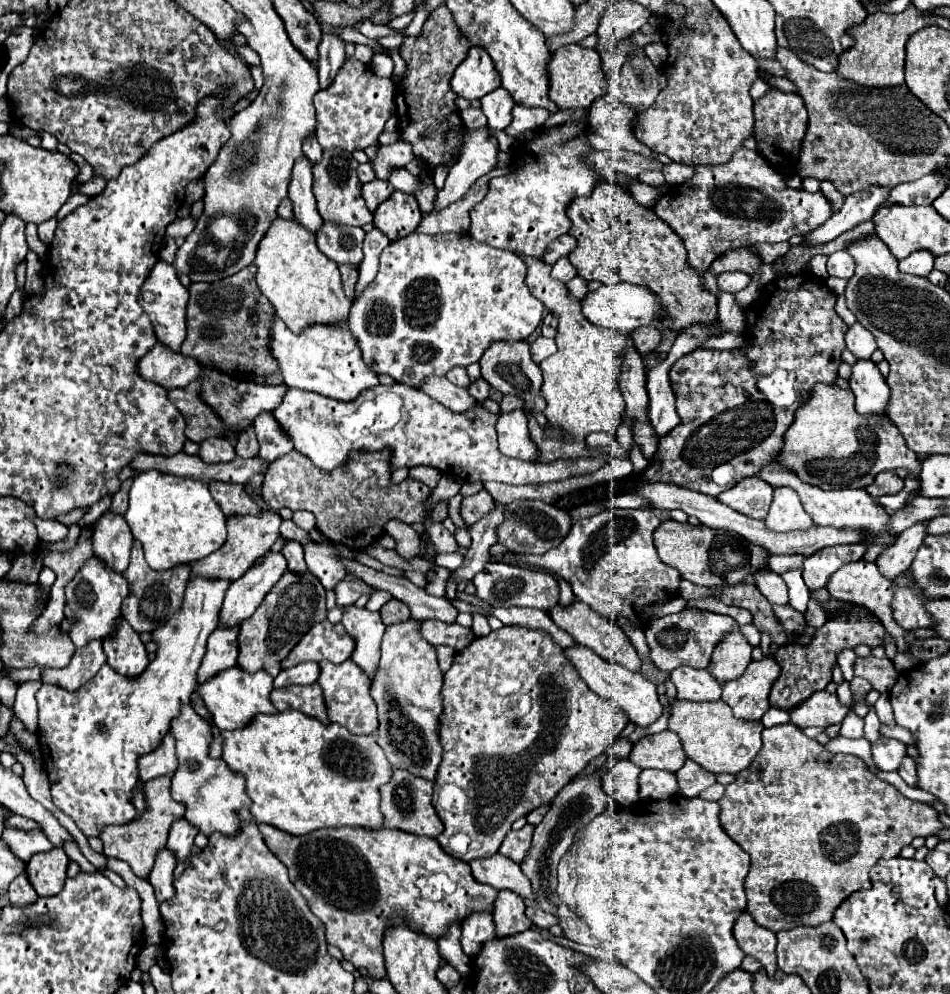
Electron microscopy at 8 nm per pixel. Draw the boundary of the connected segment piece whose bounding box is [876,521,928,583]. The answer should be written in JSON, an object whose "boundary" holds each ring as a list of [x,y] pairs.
{"boundary":[[[928,521],[916,523],[914,527],[904,531],[890,549],[886,549],[878,555],[878,559],[876,559],[878,569],[890,583],[894,583],[896,577],[900,577],[902,573],[908,571],[908,567],[916,555],[916,549],[920,547],[922,539],[926,537],[926,525],[928,525]]]}

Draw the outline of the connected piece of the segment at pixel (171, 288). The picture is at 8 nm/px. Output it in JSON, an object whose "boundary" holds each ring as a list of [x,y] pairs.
{"boundary":[[[158,261],[150,273],[150,277],[146,279],[146,283],[142,286],[141,296],[138,299],[139,305],[146,315],[150,317],[154,331],[156,331],[156,339],[172,349],[174,353],[180,353],[180,343],[184,341],[186,335],[186,303],[188,303],[188,289],[178,281],[176,277],[176,269],[168,263]]]}

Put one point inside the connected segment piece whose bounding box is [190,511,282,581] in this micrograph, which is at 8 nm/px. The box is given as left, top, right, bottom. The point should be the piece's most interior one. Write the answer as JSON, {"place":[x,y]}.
{"place":[249,536]}

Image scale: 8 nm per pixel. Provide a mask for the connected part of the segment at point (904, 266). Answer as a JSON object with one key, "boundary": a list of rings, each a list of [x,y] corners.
{"boundary":[[[914,251],[910,257],[900,261],[900,271],[902,273],[910,273],[910,275],[918,275],[918,277],[926,277],[934,267],[934,257],[928,251]]]}

